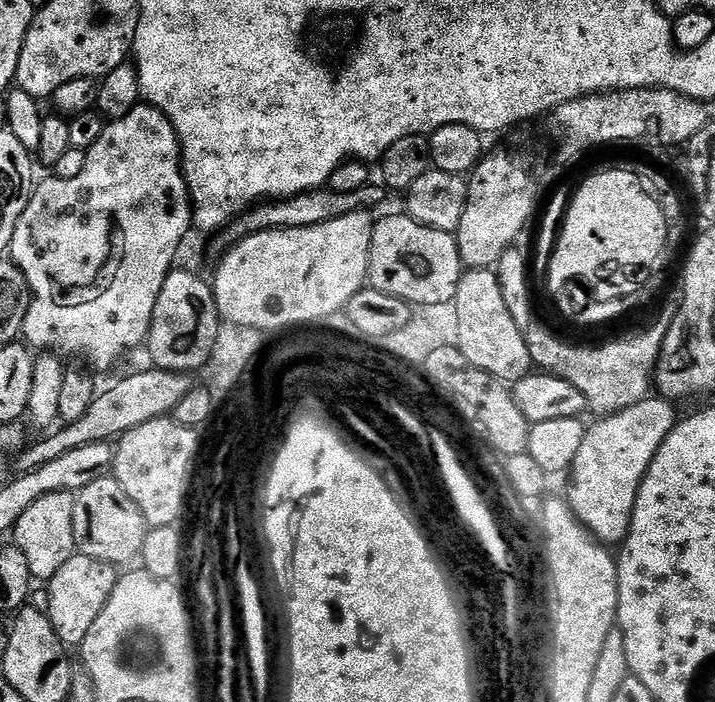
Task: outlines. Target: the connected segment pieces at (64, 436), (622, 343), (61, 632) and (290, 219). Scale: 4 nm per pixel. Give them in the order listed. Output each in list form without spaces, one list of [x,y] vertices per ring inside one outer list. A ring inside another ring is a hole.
[[[147,369],[124,377],[105,391],[103,389],[90,404],[90,409],[86,410],[86,414],[78,418],[77,422],[63,425],[56,434],[21,449],[13,457],[13,471],[17,475],[33,472],[47,462],[60,458],[62,454],[77,449],[78,446],[117,439],[143,422],[161,419],[173,413],[178,402],[192,390],[192,378],[187,373]]]
[[[539,322],[529,324],[524,329],[524,337],[532,363],[537,369],[570,382],[570,386],[578,386],[591,411],[600,412],[596,414],[611,414],[648,399],[654,388],[656,363],[667,329],[667,323],[652,324],[633,336],[600,344],[597,348],[579,348],[576,344],[567,344]]]
[[[75,553],[48,582],[46,613],[55,635],[67,648],[81,647],[98,614],[105,608],[113,588],[119,580],[117,567],[98,559]]]
[[[369,186],[358,190],[354,194],[338,194],[331,188],[315,188],[312,192],[303,192],[297,196],[291,196],[285,200],[275,202],[261,202],[248,209],[243,216],[232,221],[223,229],[222,236],[228,242],[235,242],[248,235],[249,232],[265,232],[267,228],[305,228],[306,226],[318,226],[322,222],[330,222],[334,218],[342,218],[342,214],[350,214],[361,210],[375,209],[375,204],[380,204],[386,195],[383,187]]]

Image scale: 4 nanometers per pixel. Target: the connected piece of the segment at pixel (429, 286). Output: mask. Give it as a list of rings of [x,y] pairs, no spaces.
[[[407,214],[375,221],[367,283],[382,294],[390,294],[413,306],[450,303],[455,301],[461,275],[460,251],[453,233],[422,226]]]

